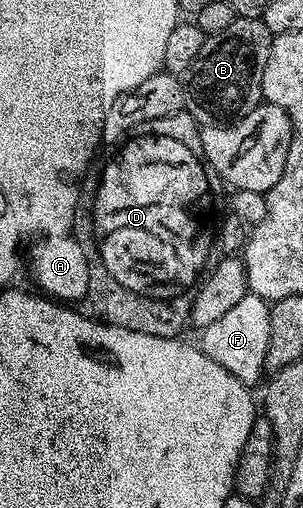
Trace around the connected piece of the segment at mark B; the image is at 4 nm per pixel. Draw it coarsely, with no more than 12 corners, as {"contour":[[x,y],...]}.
{"contour":[[234,16],[187,77],[194,121],[241,123],[263,101],[274,36]]}

